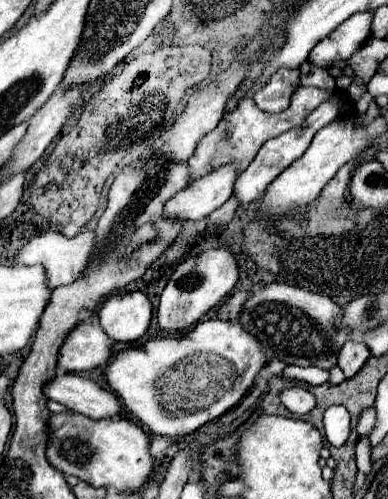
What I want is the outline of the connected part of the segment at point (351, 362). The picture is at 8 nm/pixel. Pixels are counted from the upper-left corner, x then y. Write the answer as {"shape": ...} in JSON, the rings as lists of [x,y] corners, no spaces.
{"shape":[[[346,341],[338,353],[338,367],[344,371],[346,379],[350,379],[362,369],[362,365],[368,361],[368,357],[370,357],[370,349],[366,347],[366,343]]]}

